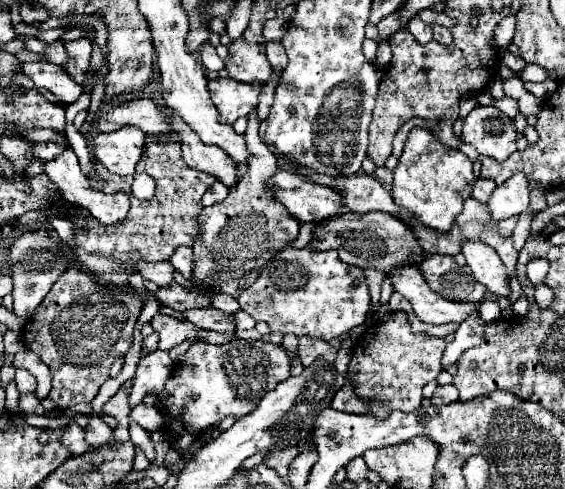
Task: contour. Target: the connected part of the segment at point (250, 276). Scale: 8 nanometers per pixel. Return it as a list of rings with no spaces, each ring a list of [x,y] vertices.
[[[251,111],[247,115],[247,131],[245,141],[247,149],[251,153],[249,159],[249,171],[245,177],[239,179],[239,191],[229,191],[229,195],[211,205],[203,207],[203,211],[197,217],[199,233],[193,243],[193,271],[191,271],[191,283],[195,289],[191,289],[195,295],[209,291],[223,291],[235,297],[241,289],[249,287],[257,277],[267,259],[271,259],[277,251],[281,251],[285,245],[297,239],[299,235],[299,221],[291,215],[287,215],[285,207],[271,199],[271,193],[267,191],[267,179],[277,171],[277,157],[271,153],[271,149],[261,141],[259,137],[259,117],[257,111]]]

